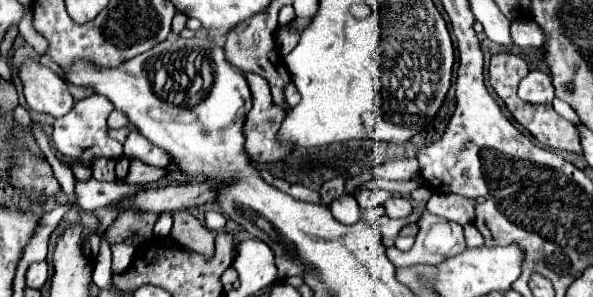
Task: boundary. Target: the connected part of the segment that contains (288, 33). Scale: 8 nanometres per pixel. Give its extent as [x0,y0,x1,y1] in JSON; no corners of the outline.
[279,24,299,56]

